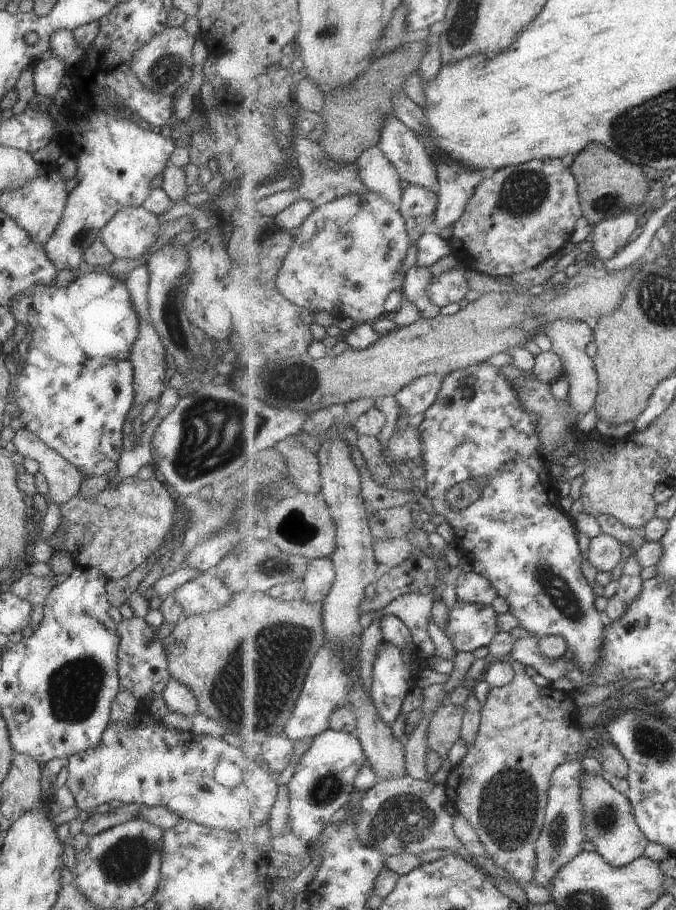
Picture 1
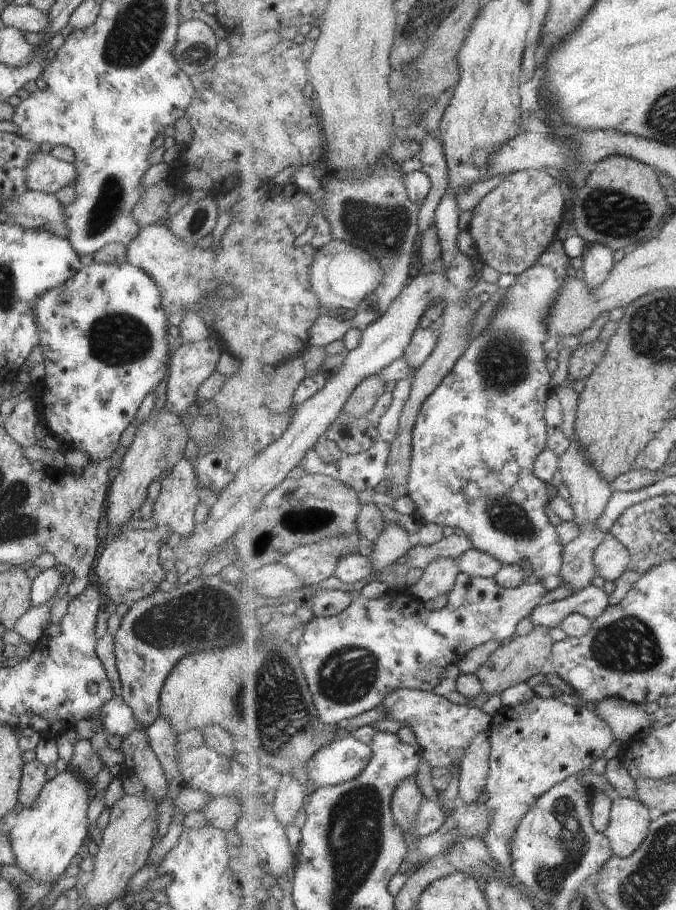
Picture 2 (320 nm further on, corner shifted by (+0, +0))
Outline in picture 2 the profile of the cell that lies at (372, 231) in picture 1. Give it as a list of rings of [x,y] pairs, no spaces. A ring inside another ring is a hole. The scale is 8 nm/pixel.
[[[334,238],[329,244],[317,250],[310,275],[312,287],[315,294],[318,294],[322,305],[341,312],[357,310],[365,297],[372,296],[383,278],[384,270],[369,254],[369,251]]]

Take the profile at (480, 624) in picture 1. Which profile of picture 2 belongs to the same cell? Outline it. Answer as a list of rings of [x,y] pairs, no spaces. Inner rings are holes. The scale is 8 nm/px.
[[[460,573],[453,590],[448,594],[447,604],[436,611],[427,610],[423,601],[409,590],[393,589],[376,599],[361,596],[341,614],[316,616],[305,625],[296,647],[320,719],[330,725],[349,721],[362,712],[381,706],[386,696],[397,689],[435,690],[441,684],[445,668],[459,662],[471,648],[477,648],[489,640],[501,645],[513,639],[519,622],[529,617],[539,604],[545,604],[543,598],[547,592],[536,581],[510,589],[498,585],[493,577],[472,577]]]

